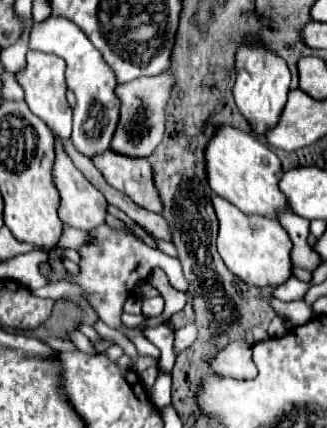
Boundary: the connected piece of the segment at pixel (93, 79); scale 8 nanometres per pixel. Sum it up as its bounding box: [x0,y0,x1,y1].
[29,17,117,155]

